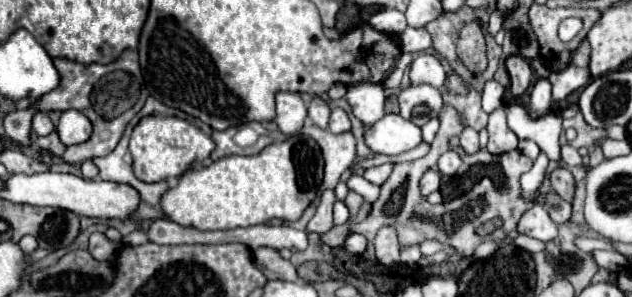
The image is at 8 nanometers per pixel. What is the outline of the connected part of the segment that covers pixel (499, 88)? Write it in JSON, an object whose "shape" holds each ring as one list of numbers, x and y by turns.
{"shape":[[487,81,485,83,485,87,483,87,483,93,481,93,481,97,483,97,483,103,481,105,485,105,485,111,487,113,491,113,491,111,495,111,495,107,501,107,503,105,503,85,499,85,497,81]]}

